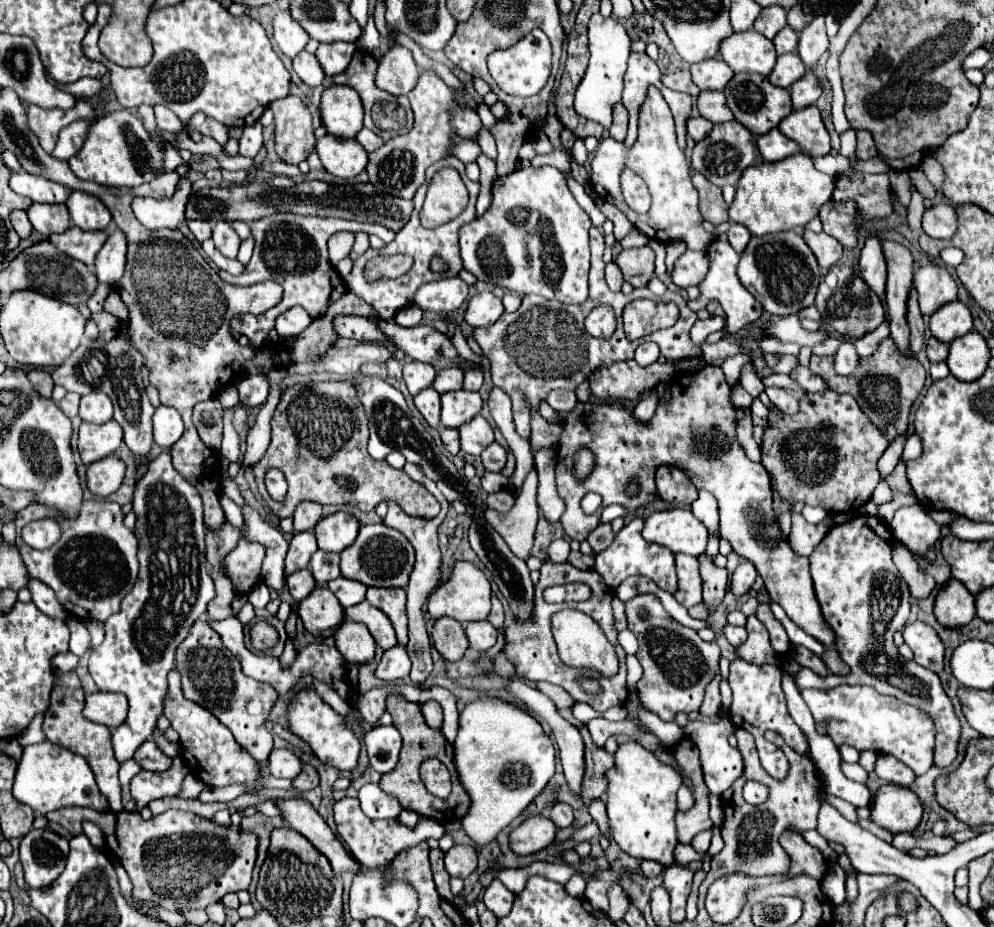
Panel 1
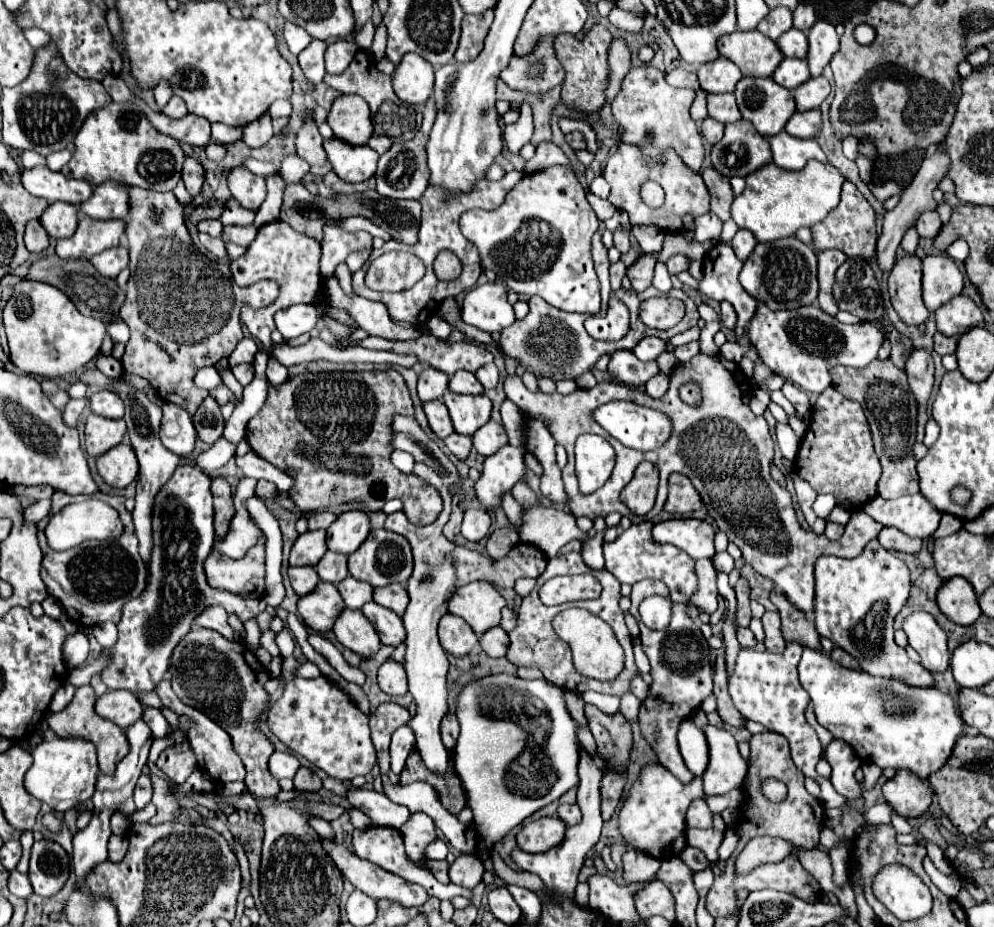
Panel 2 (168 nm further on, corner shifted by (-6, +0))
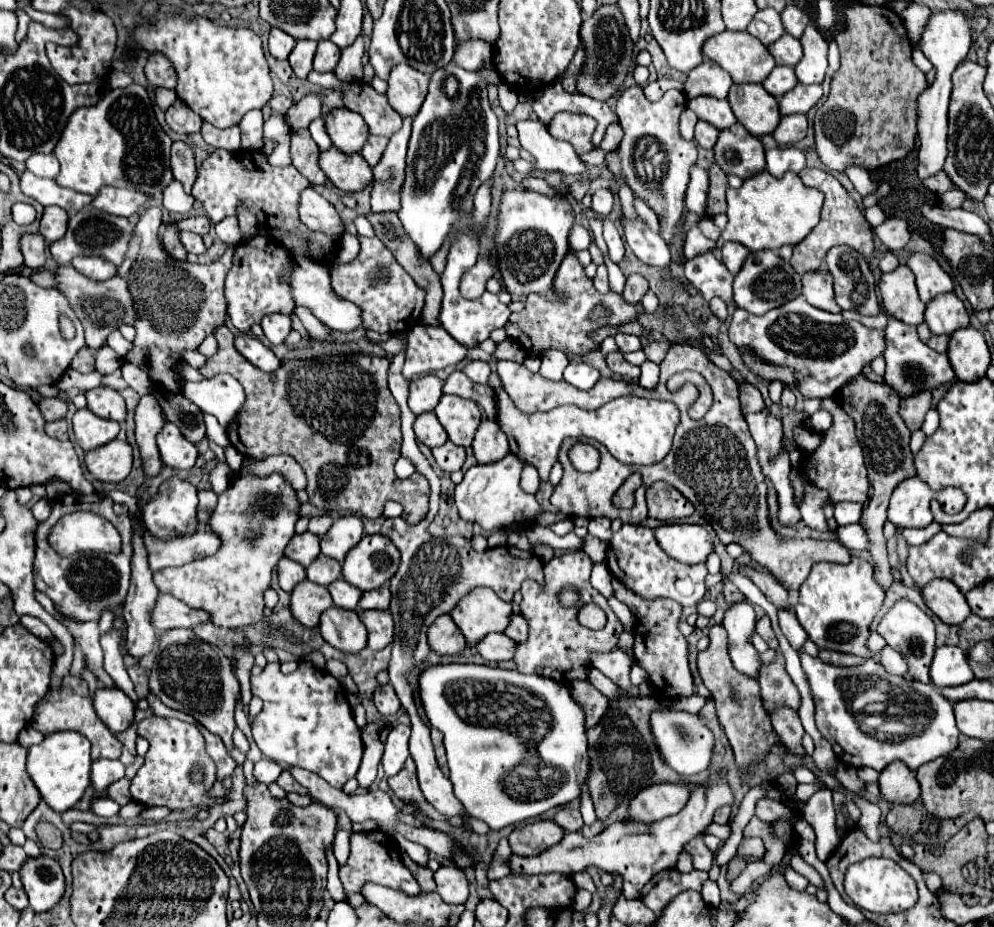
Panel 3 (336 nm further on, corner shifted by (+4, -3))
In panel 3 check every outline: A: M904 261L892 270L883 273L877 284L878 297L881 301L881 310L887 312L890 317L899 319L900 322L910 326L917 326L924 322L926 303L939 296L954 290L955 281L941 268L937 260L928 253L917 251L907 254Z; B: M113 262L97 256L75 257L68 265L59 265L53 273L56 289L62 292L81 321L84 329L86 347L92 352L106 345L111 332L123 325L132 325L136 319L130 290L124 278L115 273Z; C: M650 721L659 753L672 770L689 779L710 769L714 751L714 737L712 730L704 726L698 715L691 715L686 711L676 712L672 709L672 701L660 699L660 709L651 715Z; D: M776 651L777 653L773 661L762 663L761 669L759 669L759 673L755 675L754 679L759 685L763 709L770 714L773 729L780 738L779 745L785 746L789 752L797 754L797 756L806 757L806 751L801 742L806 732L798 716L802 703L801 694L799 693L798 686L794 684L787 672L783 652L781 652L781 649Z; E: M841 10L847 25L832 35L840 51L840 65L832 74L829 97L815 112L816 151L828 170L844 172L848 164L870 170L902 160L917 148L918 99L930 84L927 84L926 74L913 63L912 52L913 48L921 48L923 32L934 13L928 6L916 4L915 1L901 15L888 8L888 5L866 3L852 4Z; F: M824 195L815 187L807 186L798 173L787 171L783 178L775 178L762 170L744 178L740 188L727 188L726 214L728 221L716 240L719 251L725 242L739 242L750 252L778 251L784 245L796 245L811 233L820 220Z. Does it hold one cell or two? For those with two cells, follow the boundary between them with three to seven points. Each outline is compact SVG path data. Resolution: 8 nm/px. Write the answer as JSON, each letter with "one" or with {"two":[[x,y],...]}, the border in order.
{"A":{"two":[[904,261],[915,278],[918,297],[925,303]]},"B":{"two":[[71,265],[81,273],[96,280],[103,280],[116,275]]},"C":"one","D":{"two":[[797,712],[783,706],[776,709],[770,715]]},"E":{"two":[[900,15],[908,40],[913,47]]},"F":"one"}

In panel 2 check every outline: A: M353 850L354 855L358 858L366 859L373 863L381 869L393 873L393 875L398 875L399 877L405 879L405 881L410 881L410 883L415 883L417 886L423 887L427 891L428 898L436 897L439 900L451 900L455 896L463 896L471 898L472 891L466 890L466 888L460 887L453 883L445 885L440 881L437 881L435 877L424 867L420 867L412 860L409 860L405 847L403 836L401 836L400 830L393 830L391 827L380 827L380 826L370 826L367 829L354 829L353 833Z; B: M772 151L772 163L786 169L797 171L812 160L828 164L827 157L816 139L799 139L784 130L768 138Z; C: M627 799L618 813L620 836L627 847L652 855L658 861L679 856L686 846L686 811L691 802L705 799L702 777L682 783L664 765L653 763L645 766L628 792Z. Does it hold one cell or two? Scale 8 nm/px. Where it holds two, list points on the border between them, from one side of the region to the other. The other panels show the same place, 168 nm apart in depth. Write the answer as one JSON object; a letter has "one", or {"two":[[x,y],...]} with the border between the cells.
{"A":"one","B":"one","C":"one"}

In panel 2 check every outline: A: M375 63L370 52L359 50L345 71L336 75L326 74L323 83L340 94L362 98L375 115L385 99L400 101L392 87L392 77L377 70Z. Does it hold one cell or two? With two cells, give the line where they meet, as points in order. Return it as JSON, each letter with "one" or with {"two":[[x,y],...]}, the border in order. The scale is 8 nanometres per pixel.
{"A":"one"}

